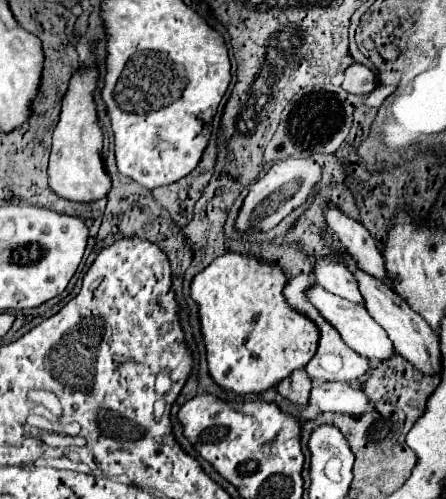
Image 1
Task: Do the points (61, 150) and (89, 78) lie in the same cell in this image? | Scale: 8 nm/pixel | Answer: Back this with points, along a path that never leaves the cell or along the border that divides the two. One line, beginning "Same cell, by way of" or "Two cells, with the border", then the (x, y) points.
Same cell, by way of (71, 119)

